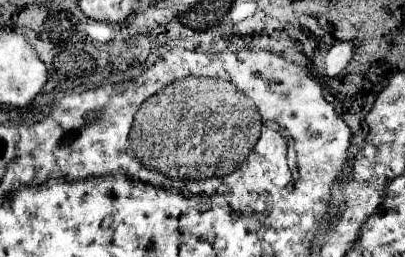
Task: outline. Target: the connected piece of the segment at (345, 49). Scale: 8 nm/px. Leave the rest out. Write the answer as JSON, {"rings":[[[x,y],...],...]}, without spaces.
{"rings":[[[337,42],[331,46],[331,50],[325,56],[325,76],[337,78],[337,74],[349,64],[353,56],[353,44],[351,42]]]}

